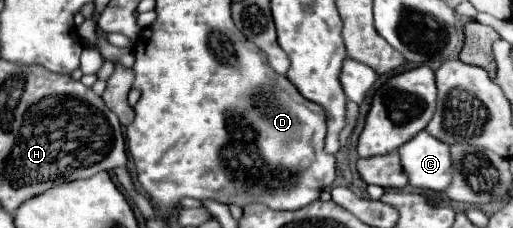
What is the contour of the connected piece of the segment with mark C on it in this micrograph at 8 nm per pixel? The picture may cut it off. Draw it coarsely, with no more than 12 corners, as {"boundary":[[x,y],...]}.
{"boundary":[[425,130],[399,148],[411,186],[451,184],[449,146]]}

